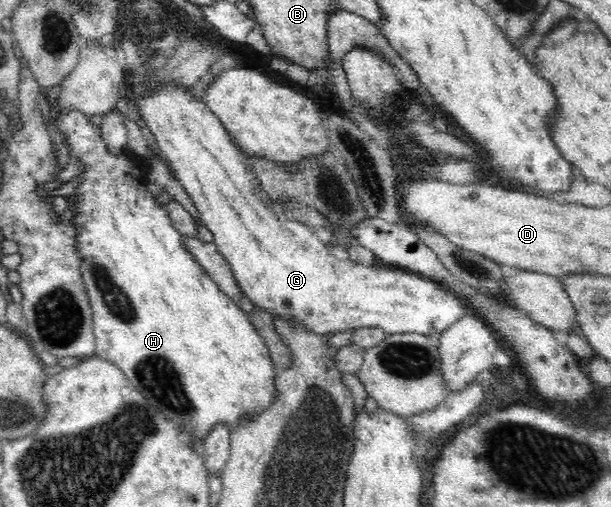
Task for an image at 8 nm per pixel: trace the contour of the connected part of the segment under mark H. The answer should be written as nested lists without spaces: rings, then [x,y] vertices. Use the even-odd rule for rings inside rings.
[[[58,105],[51,106],[52,114],[48,114],[50,125],[48,129],[60,132],[60,136],[68,143],[70,158],[77,158],[85,166],[85,170],[77,176],[78,188],[67,198],[69,204],[75,206],[72,212],[73,226],[78,237],[76,237],[77,251],[79,252],[80,272],[85,284],[90,306],[93,310],[93,331],[96,339],[96,350],[94,356],[102,360],[114,363],[128,377],[131,384],[136,387],[148,399],[152,406],[158,408],[170,421],[178,422],[180,427],[186,431],[187,440],[204,439],[209,436],[215,424],[224,423],[230,427],[230,432],[237,429],[237,426],[248,417],[255,417],[258,413],[264,412],[276,398],[274,379],[275,368],[271,361],[269,348],[264,339],[256,333],[251,320],[240,309],[237,302],[231,299],[220,287],[210,278],[202,265],[198,264],[196,258],[188,252],[186,245],[182,243],[182,236],[172,224],[168,207],[156,203],[154,196],[146,190],[148,188],[148,167],[138,158],[135,153],[122,151],[112,153],[106,147],[106,141],[100,132],[100,126],[90,122],[80,110],[70,110],[65,115],[58,115]]]

